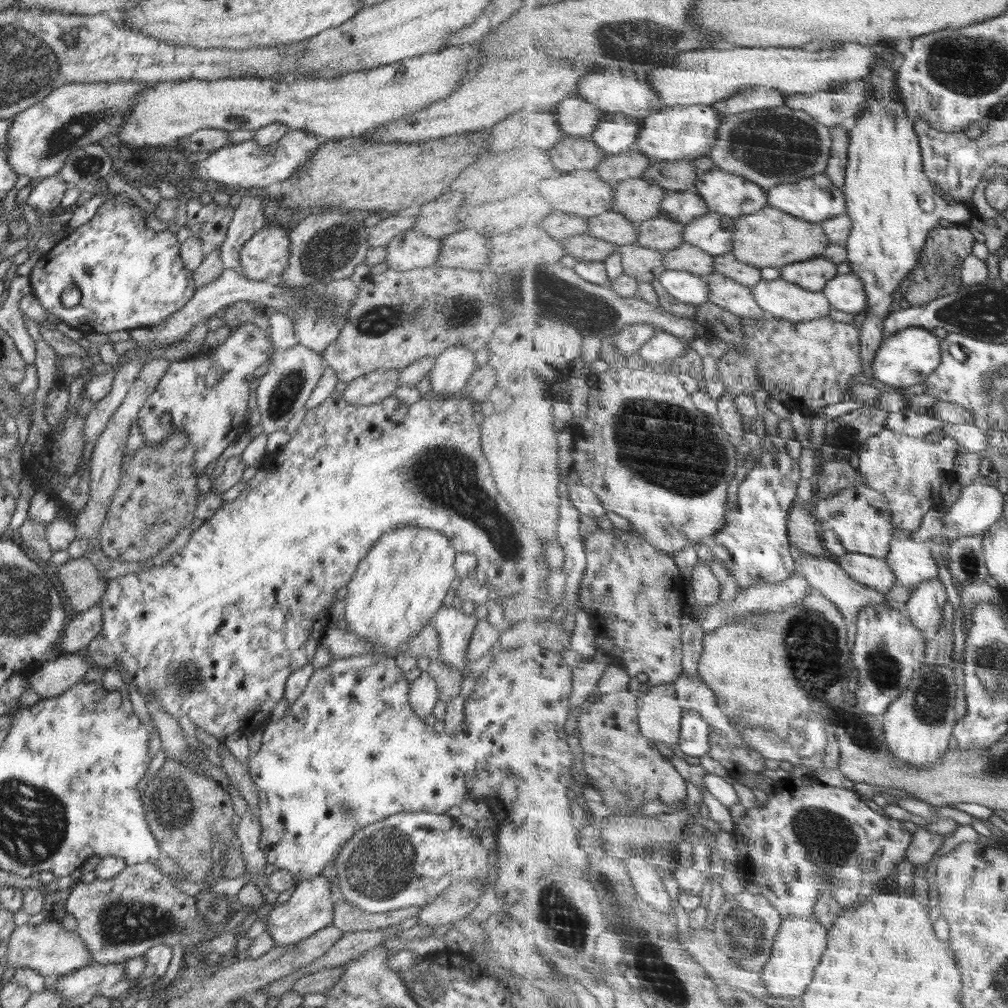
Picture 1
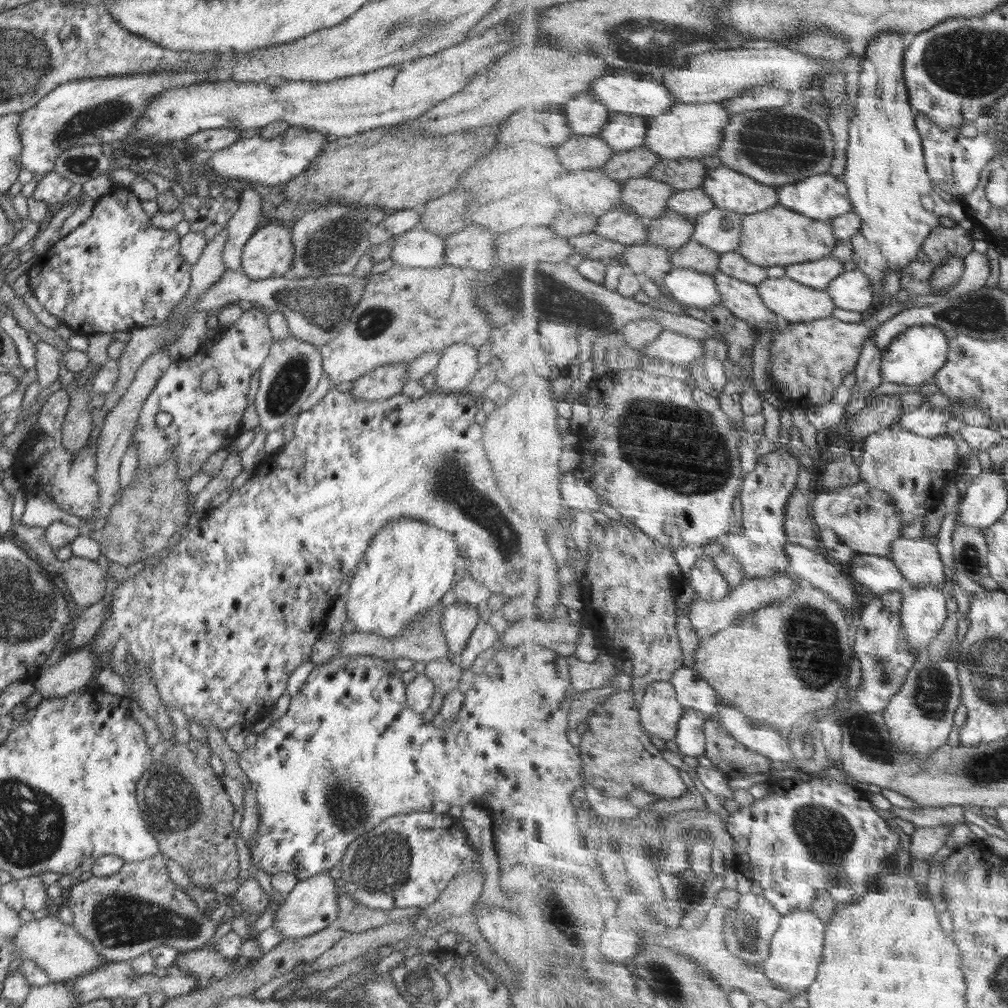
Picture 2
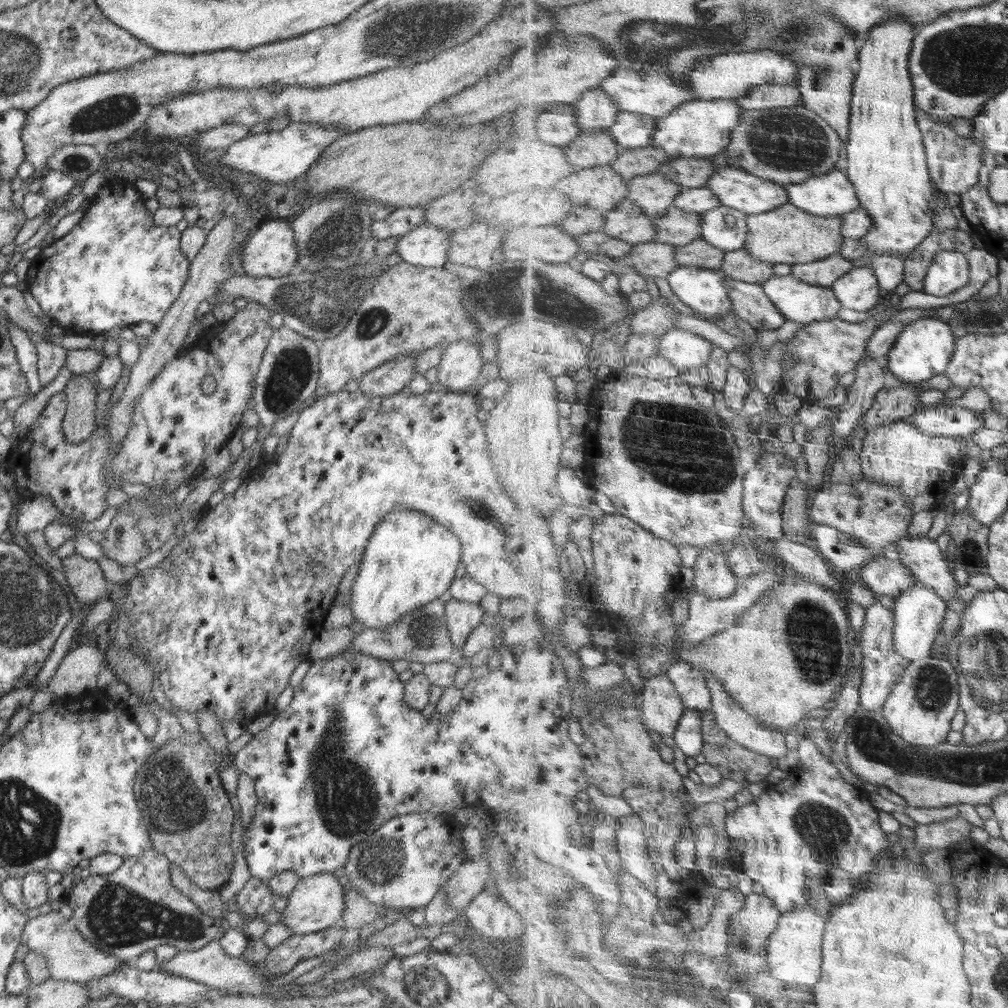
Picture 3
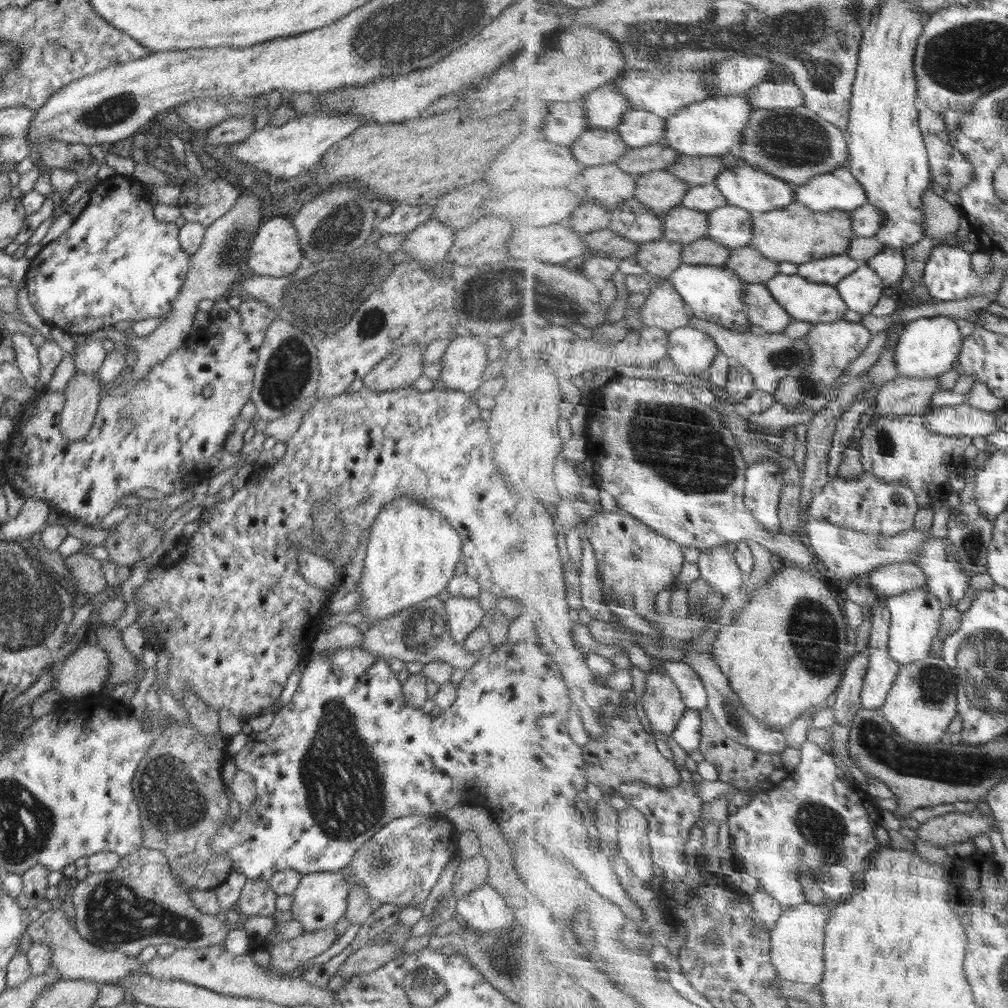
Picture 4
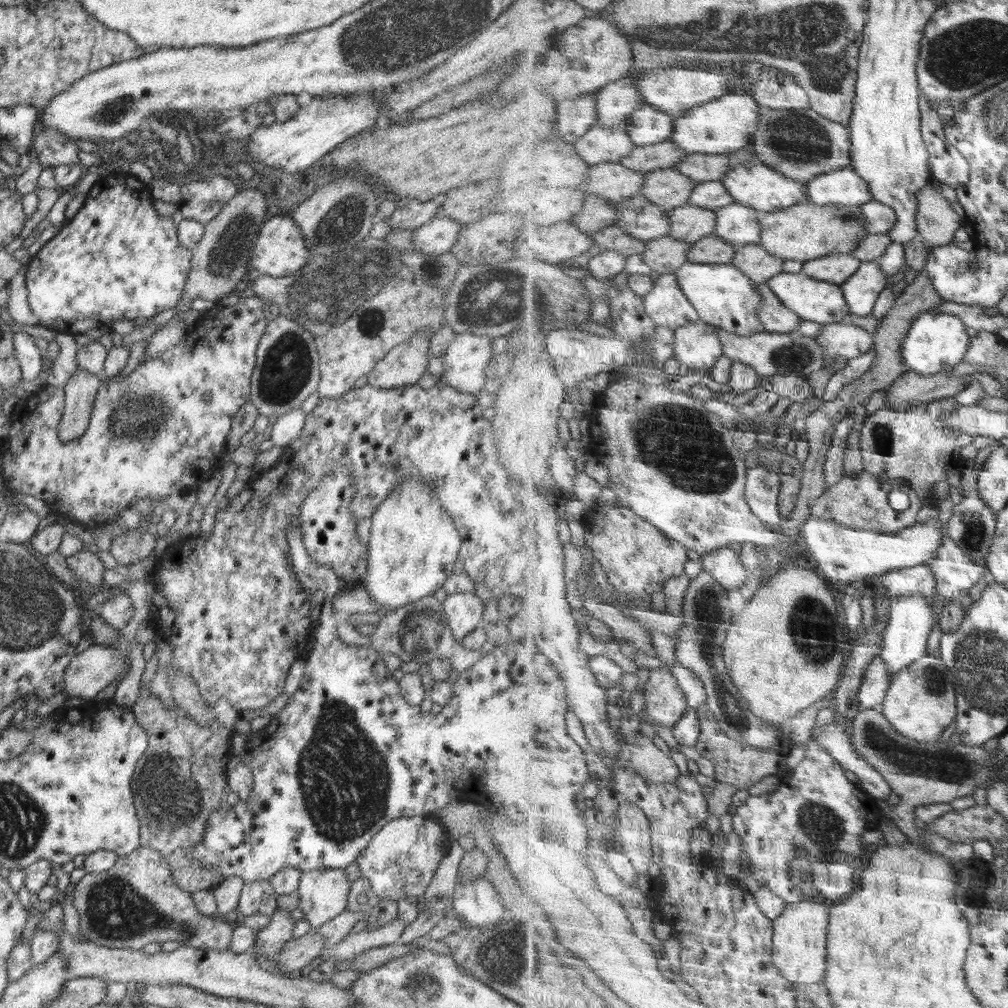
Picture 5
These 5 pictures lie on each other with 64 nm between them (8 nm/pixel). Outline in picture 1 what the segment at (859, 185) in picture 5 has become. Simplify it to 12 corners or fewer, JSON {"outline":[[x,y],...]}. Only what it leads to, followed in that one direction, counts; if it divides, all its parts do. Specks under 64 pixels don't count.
{"outline":[[829,175],[769,189],[769,206],[823,223],[849,209]]}

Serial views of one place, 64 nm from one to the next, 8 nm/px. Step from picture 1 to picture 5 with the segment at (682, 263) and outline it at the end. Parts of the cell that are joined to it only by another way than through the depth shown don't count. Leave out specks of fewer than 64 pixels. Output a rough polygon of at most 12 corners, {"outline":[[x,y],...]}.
{"outline":[[718,234],[695,242],[688,260],[730,264],[738,246]]}

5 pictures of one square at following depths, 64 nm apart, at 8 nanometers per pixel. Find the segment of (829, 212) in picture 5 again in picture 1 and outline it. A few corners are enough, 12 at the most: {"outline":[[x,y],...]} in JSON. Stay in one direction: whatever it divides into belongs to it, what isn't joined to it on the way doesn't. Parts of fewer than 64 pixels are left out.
{"outline":[[770,206],[737,218],[740,262],[779,270],[822,257],[822,223]]}

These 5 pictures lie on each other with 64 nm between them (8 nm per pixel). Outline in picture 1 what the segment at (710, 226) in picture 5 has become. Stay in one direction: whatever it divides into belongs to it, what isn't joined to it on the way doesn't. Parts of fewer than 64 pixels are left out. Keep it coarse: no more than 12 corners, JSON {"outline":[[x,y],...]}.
{"outline":[[662,215],[640,224],[637,244],[682,246],[686,224]]}

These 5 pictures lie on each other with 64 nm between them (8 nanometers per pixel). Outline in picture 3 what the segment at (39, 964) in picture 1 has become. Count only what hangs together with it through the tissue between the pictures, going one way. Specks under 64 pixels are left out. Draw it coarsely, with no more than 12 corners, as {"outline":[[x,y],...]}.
{"outline":[[56,907],[20,942],[54,980],[83,983],[124,963],[92,946]]}

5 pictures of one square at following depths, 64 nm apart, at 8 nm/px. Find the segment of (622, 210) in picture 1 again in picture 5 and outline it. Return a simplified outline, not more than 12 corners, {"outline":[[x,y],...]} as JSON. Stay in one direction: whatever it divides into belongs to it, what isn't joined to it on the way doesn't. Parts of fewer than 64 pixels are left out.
{"outline":[[679,169],[647,173],[641,195],[666,212],[689,205],[698,182]]}

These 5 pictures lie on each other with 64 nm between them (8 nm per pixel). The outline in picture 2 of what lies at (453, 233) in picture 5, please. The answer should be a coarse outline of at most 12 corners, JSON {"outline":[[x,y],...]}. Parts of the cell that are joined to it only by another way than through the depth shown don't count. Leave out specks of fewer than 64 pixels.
{"outline":[[420,226],[391,239],[402,268],[444,264],[445,238]]}

